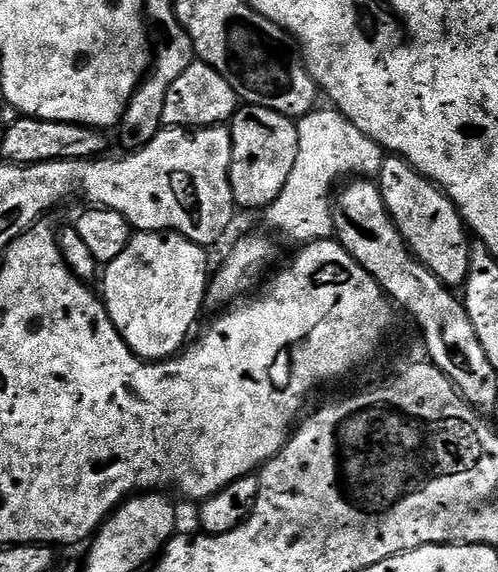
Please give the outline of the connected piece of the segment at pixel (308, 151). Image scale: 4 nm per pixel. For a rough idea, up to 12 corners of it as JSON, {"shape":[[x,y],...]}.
{"shape":[[336,108],[297,122],[299,156],[263,214],[296,244],[332,239],[340,178],[387,156]]}

